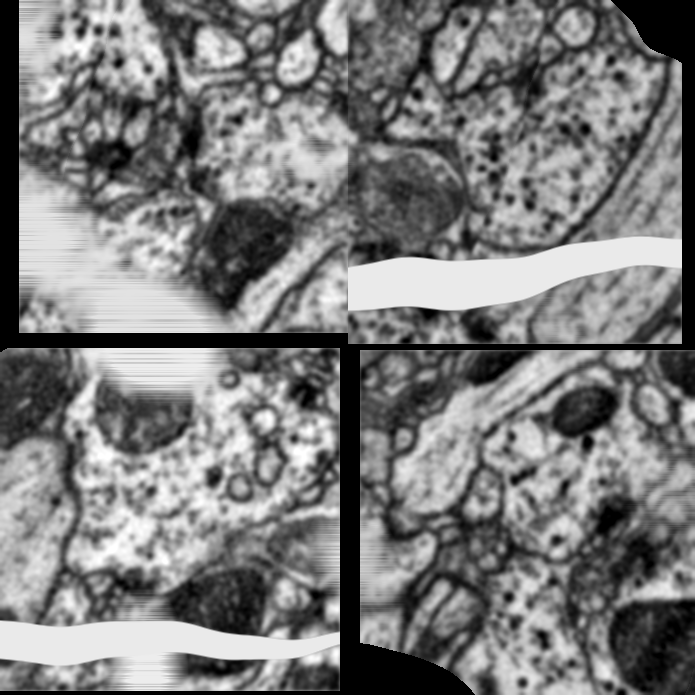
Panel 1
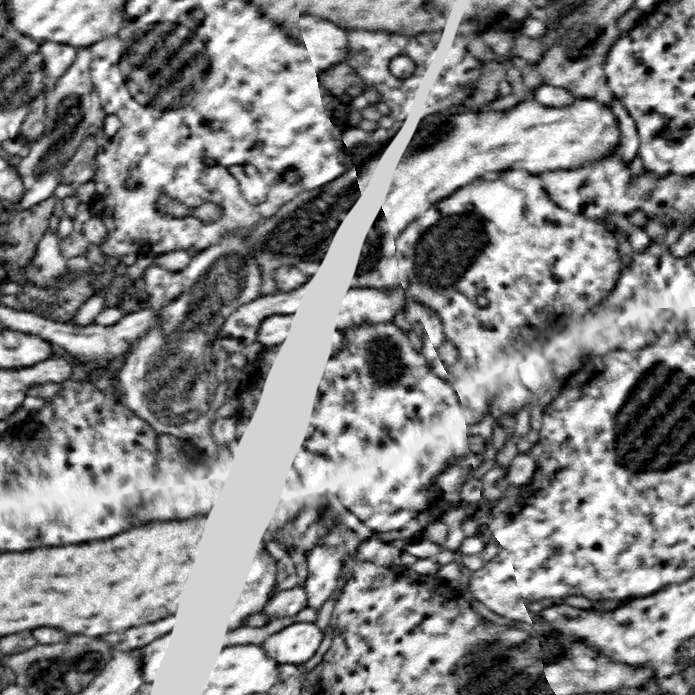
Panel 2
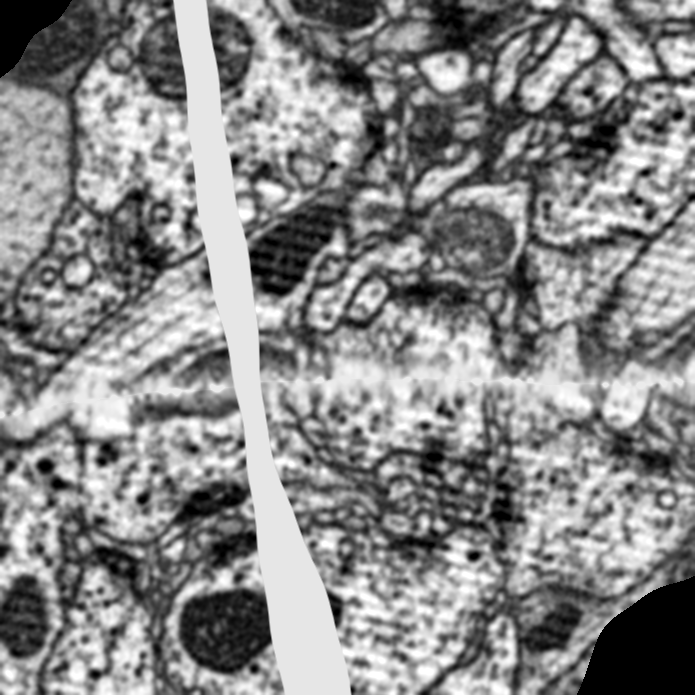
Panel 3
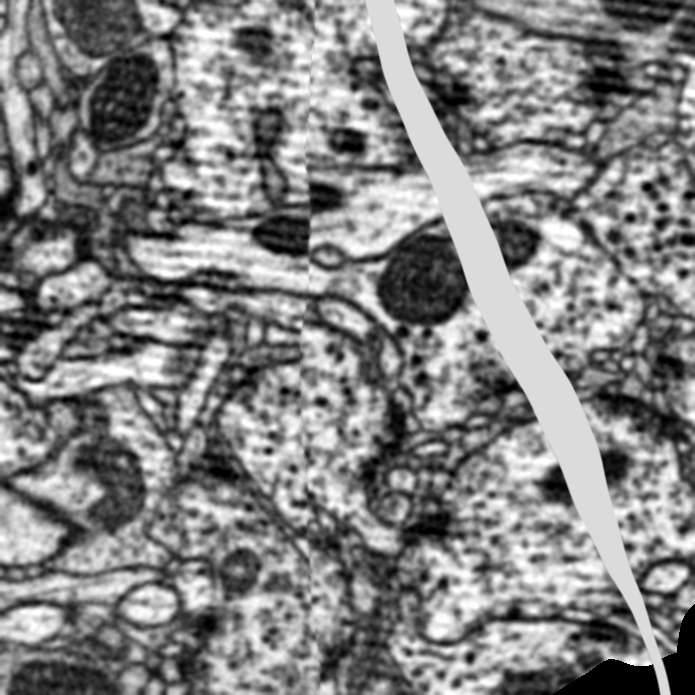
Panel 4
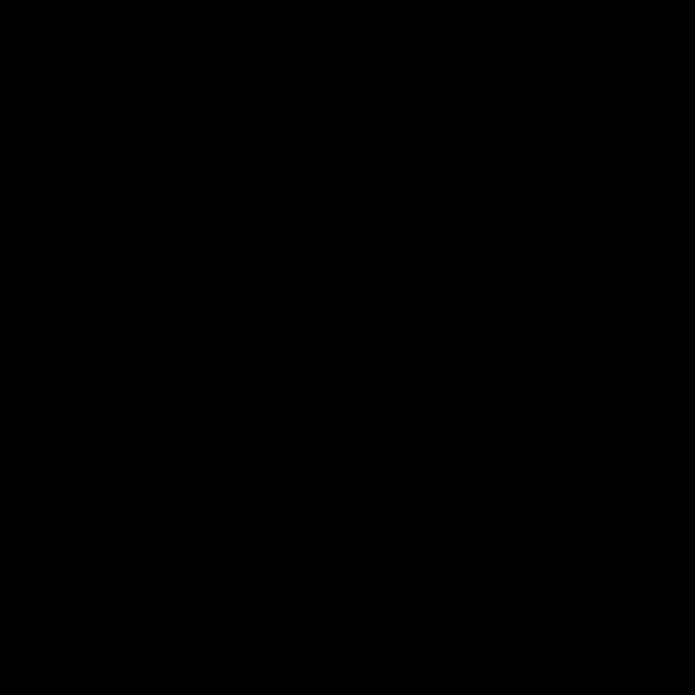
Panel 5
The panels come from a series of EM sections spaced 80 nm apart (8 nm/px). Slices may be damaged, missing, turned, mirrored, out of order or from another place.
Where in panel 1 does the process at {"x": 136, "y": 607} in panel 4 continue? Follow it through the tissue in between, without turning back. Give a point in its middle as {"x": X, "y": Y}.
{"x": 298, "y": 61}

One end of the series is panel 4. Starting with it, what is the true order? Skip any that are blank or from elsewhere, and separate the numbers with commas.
4, 3, 2, 1

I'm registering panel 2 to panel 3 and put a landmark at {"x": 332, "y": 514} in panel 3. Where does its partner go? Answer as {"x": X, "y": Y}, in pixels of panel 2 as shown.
{"x": 536, "y": 415}

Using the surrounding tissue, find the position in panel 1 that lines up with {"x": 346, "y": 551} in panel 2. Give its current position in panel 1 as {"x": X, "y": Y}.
{"x": 196, "y": 58}

